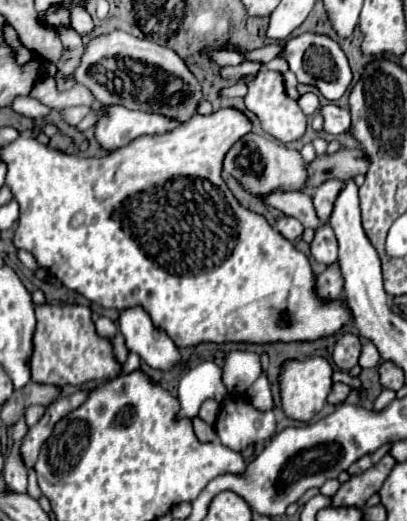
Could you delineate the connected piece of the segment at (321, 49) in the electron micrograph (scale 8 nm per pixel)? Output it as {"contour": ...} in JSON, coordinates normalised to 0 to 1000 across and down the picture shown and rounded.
{"contour":[[[744,63],[735,71],[720,71],[720,75],[700,79],[700,94],[695,94],[690,109],[705,113],[710,132],[725,140],[735,159],[779,167],[784,179],[813,198],[833,194],[848,182],[848,175],[862,171],[862,163],[867,163],[867,136],[857,129],[857,117],[853,117],[843,94],[833,90],[833,83],[818,79],[808,67]]]}

